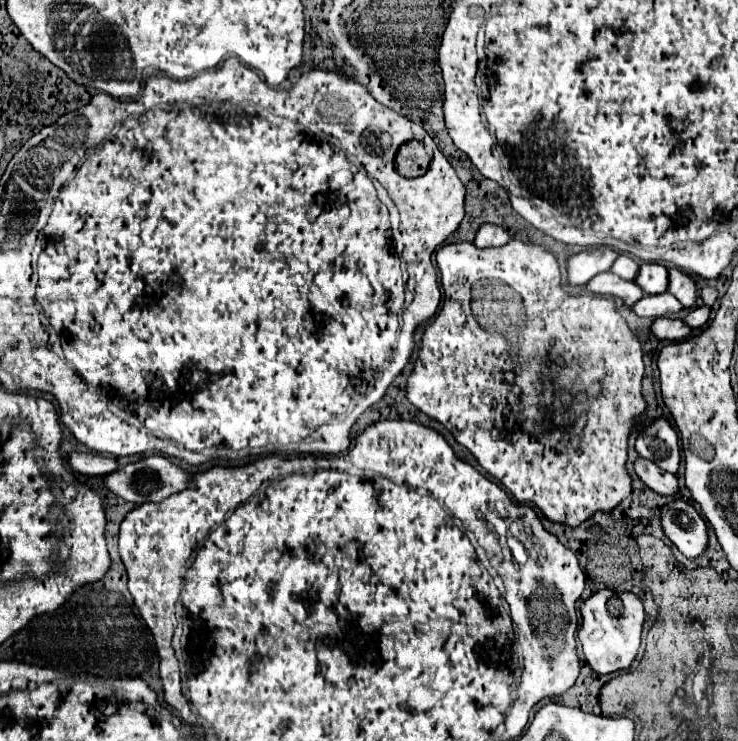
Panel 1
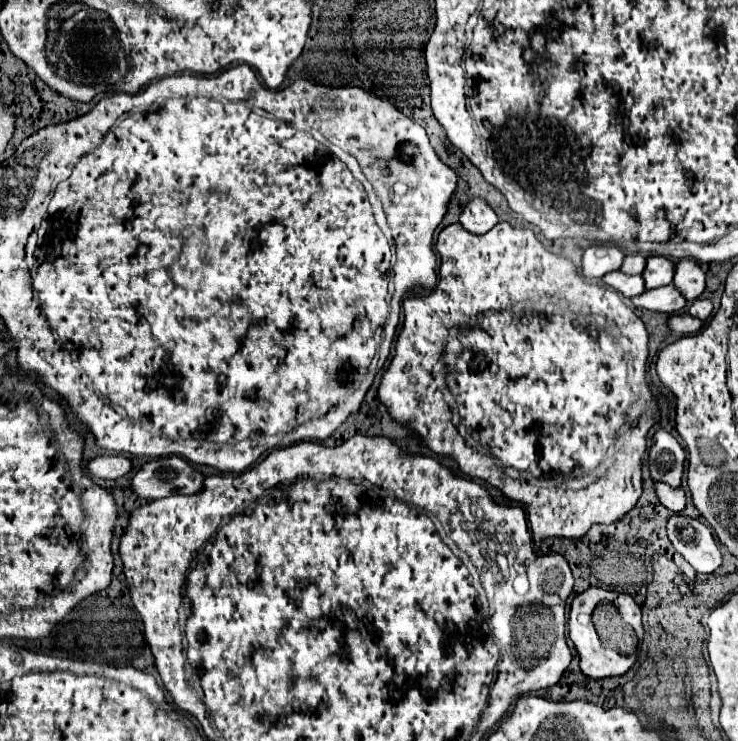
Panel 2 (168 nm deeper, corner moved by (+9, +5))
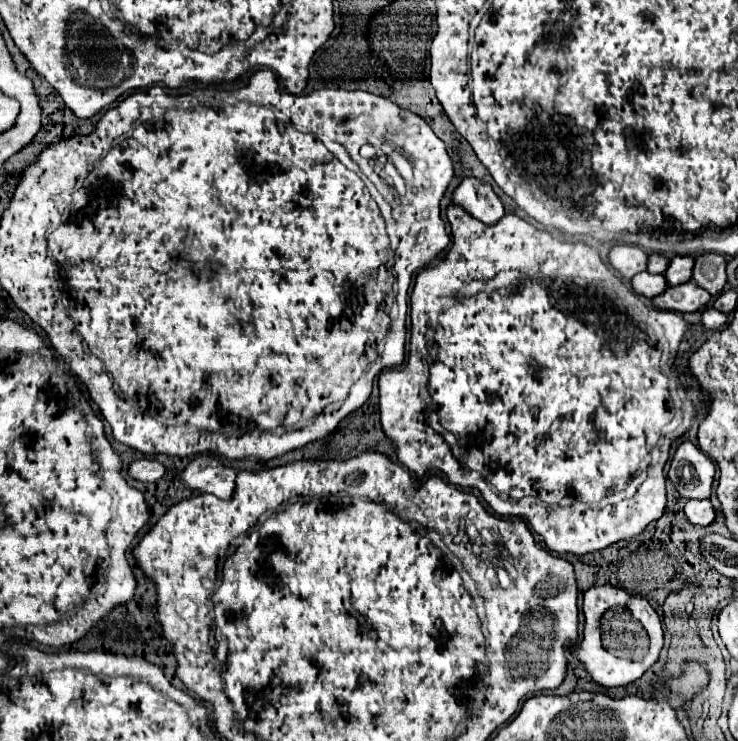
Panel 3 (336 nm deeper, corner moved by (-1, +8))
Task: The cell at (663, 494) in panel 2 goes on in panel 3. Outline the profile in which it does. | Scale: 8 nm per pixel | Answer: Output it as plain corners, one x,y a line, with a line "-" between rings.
690,500
686,502
686,516
696,526
710,526
716,520
716,508
710,504
710,500

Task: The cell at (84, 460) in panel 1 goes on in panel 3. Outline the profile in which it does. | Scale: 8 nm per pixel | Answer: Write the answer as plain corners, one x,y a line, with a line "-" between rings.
136,460
130,464
128,468
128,474
134,478
134,480
140,480
140,482
158,482
160,478
164,478
166,474
166,468
156,462
156,460

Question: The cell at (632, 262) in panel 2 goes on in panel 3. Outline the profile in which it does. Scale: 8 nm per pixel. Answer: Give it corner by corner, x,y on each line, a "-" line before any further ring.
650,254
648,258
648,272
652,274
664,274
670,264
670,258
664,254

